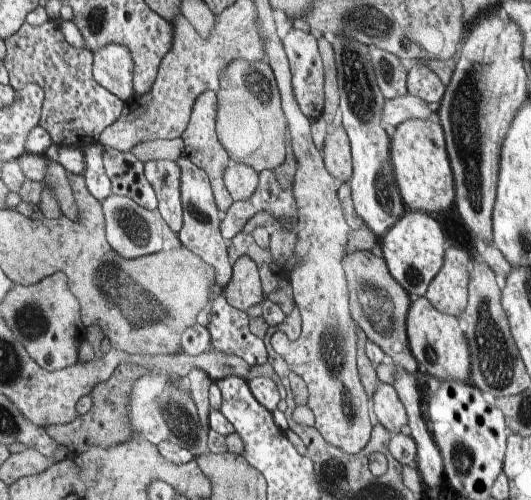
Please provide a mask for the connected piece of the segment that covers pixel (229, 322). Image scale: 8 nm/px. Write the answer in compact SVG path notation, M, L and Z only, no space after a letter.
M222 291L212 293L206 326L210 349L236 355L250 366L267 363L266 345L252 334L249 319L250 315L227 303Z

